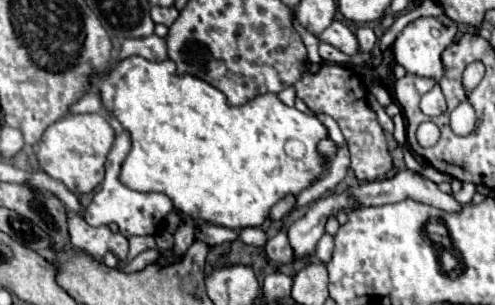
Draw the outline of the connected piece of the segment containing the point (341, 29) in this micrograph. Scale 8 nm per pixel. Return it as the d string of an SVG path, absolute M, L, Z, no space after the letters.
M334 20L318 38L332 44L332 46L336 46L336 48L340 48L348 56L360 54L360 46L358 46L356 36L350 32L350 28L346 24L342 24L338 20Z

